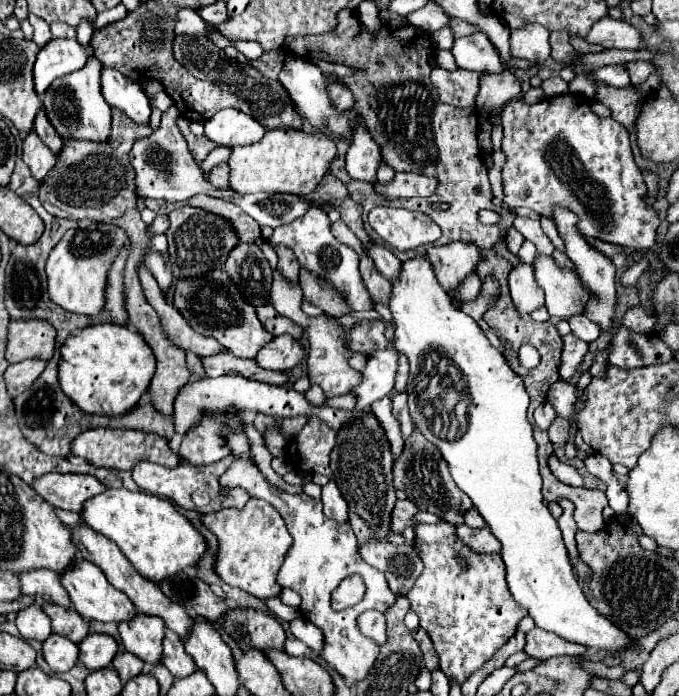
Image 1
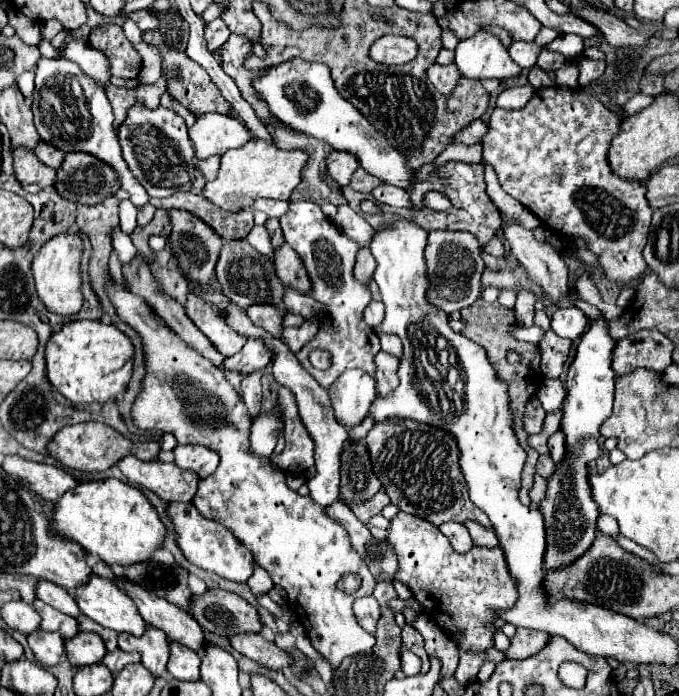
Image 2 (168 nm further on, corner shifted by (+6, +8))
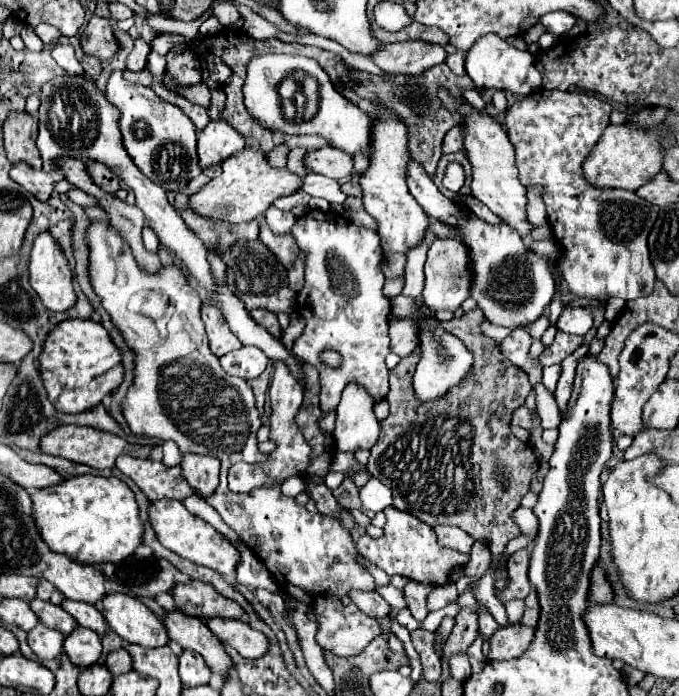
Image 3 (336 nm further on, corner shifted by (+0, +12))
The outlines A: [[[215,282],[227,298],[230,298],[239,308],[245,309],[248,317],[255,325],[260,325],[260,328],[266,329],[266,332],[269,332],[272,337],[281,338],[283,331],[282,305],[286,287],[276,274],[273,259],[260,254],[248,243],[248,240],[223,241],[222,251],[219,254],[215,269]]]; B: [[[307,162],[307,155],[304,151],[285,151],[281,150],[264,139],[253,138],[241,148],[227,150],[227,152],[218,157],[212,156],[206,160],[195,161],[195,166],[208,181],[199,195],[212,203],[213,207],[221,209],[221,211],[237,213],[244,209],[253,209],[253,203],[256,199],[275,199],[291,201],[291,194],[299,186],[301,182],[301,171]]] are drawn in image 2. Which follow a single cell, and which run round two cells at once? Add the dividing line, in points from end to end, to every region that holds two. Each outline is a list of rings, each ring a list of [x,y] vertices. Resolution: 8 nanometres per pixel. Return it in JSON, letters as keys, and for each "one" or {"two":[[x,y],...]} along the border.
{"A":{"two":[[244,308],[254,303],[270,303],[281,308]]},"B":{"two":[[221,157],[216,176],[208,181]]}}

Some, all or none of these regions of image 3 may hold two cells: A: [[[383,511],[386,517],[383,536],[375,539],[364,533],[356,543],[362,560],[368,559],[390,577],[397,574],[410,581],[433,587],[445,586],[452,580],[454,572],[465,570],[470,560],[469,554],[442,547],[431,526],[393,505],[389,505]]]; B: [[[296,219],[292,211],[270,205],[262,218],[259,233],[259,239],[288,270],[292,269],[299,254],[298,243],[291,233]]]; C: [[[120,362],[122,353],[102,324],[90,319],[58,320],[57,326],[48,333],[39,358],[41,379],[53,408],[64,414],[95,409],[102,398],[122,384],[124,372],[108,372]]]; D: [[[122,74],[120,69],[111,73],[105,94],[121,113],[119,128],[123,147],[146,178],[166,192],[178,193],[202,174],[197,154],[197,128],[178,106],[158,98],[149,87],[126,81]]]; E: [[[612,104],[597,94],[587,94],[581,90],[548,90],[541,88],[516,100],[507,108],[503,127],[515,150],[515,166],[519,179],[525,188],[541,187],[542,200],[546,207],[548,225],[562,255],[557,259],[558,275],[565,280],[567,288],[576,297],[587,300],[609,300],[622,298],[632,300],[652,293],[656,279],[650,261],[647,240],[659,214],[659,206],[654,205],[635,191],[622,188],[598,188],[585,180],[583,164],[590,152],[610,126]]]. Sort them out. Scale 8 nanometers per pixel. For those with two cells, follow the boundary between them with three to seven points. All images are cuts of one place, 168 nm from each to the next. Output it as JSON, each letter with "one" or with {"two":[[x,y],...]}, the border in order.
{"A":"one","B":{"two":[[262,219],[275,233],[290,233]]},"C":"one","D":"one","E":"one"}

